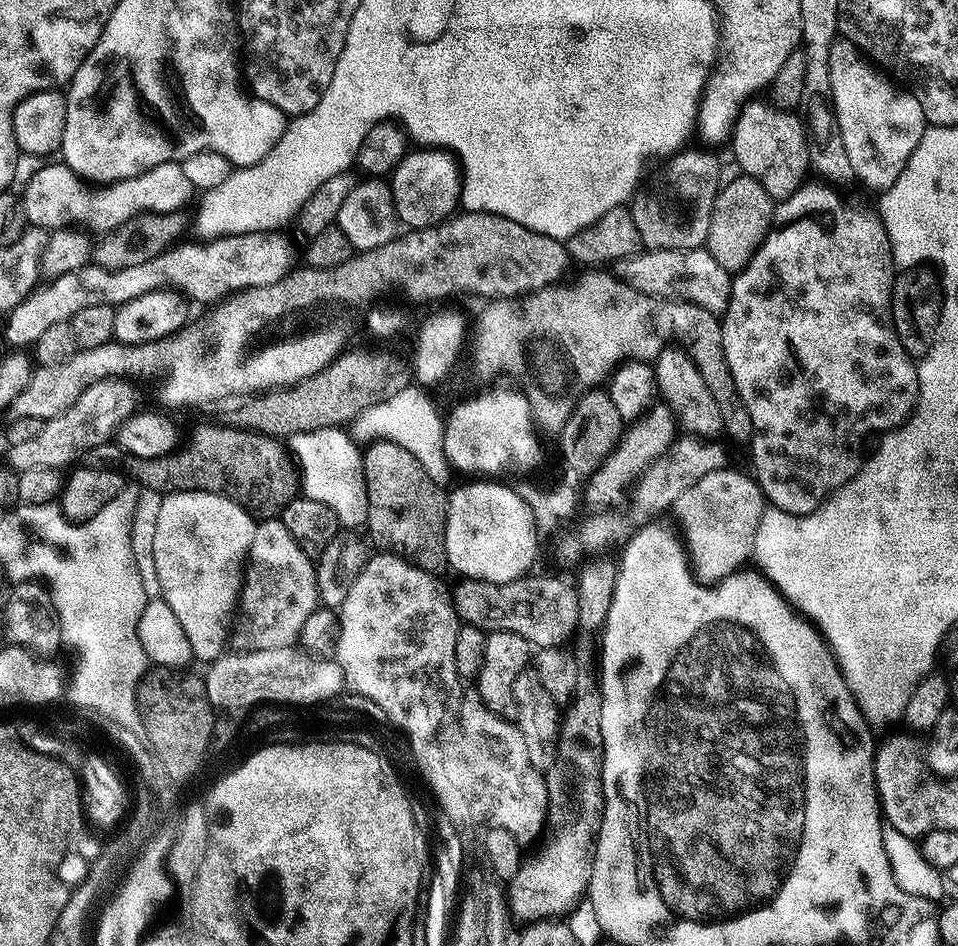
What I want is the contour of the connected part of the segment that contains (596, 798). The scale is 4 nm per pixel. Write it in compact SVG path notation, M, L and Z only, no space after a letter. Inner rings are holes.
M582 670L578 674L576 682L576 692L572 695L571 702L563 709L564 721L560 724L560 741L556 744L556 765L552 768L552 773L547 773L546 783L548 786L548 810L544 818L544 829L540 836L538 843L535 845L536 853L533 856L525 855L520 862L520 869L518 874L514 874L512 880L507 881L506 884L506 905L507 911L510 913L513 921L521 920L521 925L527 926L534 924L539 920L555 920L557 918L564 918L564 915L575 906L581 899L585 899L588 891L588 883L592 877L592 857L596 846L596 838L600 834L600 823L604 817L604 783L602 782L602 766L604 765L604 749L602 747L602 734L600 733L600 690L598 687L598 680L595 675L592 676L588 670Z

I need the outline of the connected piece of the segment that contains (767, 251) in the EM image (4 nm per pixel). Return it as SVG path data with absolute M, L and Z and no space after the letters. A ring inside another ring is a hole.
M824 182L815 183L801 184L794 195L775 205L772 227L768 229L767 238L760 243L759 250L753 254L747 266L741 272L735 273L730 302L720 321L726 362L730 366L734 386L746 406L746 414L750 414L753 427L750 441L753 468L751 471L754 473L756 485L764 491L765 501L771 507L780 508L791 516L810 514L836 489L854 478L862 463L860 451L864 448L864 436L870 435L871 432L883 434L899 428L912 415L916 399L920 396L917 361L904 349L896 328L892 325L892 294L898 280L898 272L892 259L888 229L875 211L859 212L856 208L847 208L833 187Z

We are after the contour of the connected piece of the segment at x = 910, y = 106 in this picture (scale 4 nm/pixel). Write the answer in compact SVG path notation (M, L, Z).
M837 38L832 41L828 66L832 106L836 110L836 121L840 127L842 142L846 142L846 154L850 157L850 166L854 166L856 180L868 188L880 190L894 186L894 182L898 182L898 178L904 174L906 162L912 159L914 150L920 145L920 139L926 135L926 121L922 114L922 106L918 106L918 98L914 98L906 90L901 90L887 75L877 71L865 59L860 49L855 48L849 40Z

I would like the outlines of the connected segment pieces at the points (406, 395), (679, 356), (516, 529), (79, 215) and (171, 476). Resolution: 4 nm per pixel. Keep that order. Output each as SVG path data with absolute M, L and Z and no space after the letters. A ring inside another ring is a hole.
M420 386L398 390L394 398L370 406L352 420L350 435L356 442L393 440L398 446L402 446L402 450L410 450L410 454L414 454L418 462L422 462L422 470L426 470L426 474L430 474L436 484L444 486L447 485L447 480L454 476L444 449L445 421L436 413L436 408L427 394L429 393Z
M666 346L654 361L655 391L659 399L668 405L676 418L677 425L687 435L702 440L717 439L724 432L724 415L710 394L710 386L702 378L698 366L688 357L688 353L678 346Z
M488 478L448 492L446 552L448 568L469 580L505 584L519 580L536 560L538 529L531 506L515 487L507 488Z
M48 162L24 186L22 199L31 227L55 230L72 225L92 234L105 234L140 213L181 211L192 195L194 189L186 174L182 174L179 162L159 164L137 176L113 180L103 186L90 186L89 181L81 179L63 162Z
M200 424L189 434L184 445L181 443L164 456L129 455L127 475L131 479L133 476L141 489L149 488L161 494L213 492L228 496L243 506L245 512L251 512L260 520L279 517L284 507L296 499L301 487L298 465L292 452L277 437L250 428L237 427L236 444L232 444L233 425L229 424Z

